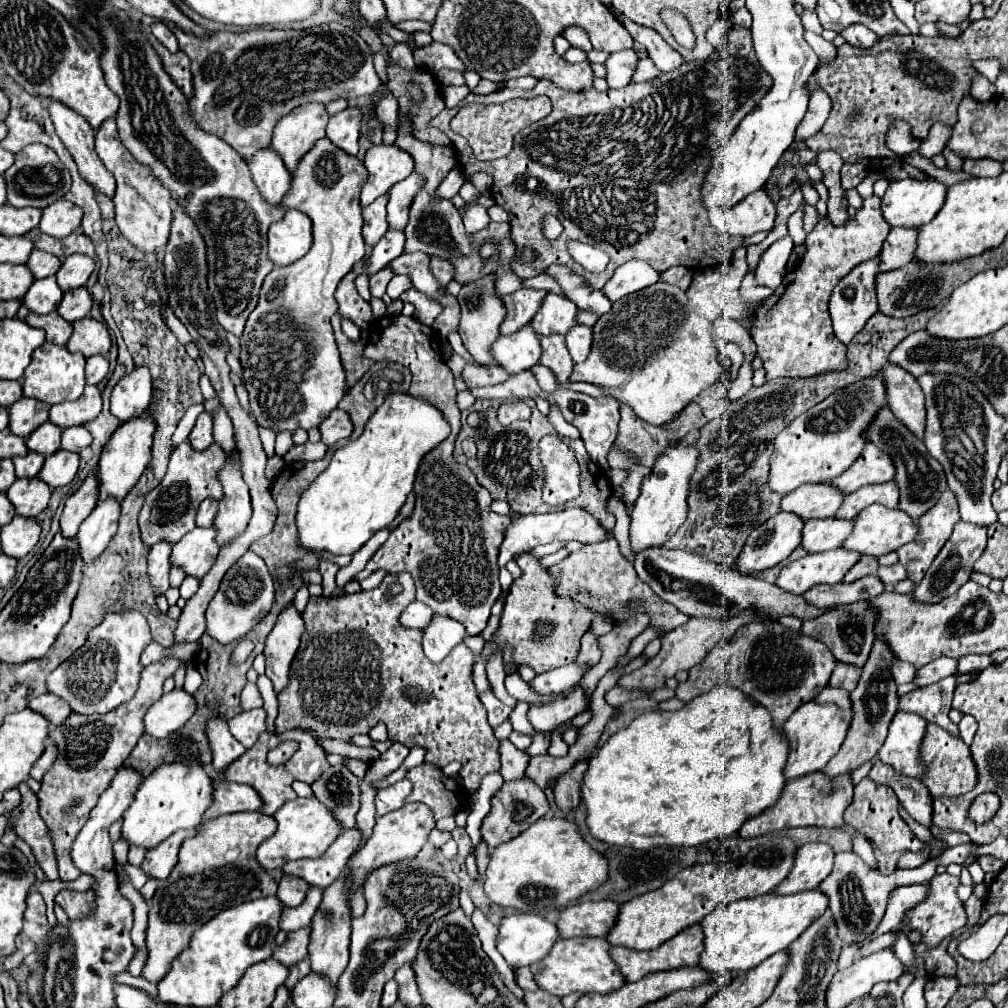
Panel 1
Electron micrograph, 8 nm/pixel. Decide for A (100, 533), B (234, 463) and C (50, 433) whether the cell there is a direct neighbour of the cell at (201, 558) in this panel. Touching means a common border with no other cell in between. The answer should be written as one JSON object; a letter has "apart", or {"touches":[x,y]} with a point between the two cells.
{"A":"apart","B":{"touches":[216,535]},"C":"apart"}

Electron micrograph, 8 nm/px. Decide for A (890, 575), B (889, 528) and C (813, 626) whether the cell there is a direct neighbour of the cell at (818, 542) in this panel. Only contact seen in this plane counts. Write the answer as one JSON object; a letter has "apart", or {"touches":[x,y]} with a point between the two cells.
{"A":"apart","B":{"touches":[850,532]},"C":"apart"}

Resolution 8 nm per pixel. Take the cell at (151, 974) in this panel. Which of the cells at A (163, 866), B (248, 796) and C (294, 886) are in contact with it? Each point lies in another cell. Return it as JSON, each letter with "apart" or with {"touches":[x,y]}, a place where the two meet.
{"A":{"touches":[179,851]},"B":{"touches":[232,812]},"C":{"touches":[276,886]}}

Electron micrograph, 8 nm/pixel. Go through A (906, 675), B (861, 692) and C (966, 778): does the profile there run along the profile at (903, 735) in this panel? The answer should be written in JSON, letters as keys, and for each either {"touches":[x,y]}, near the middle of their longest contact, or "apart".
{"A":"apart","B":{"touches":[887,733]},"C":{"touches":[920,752]}}

